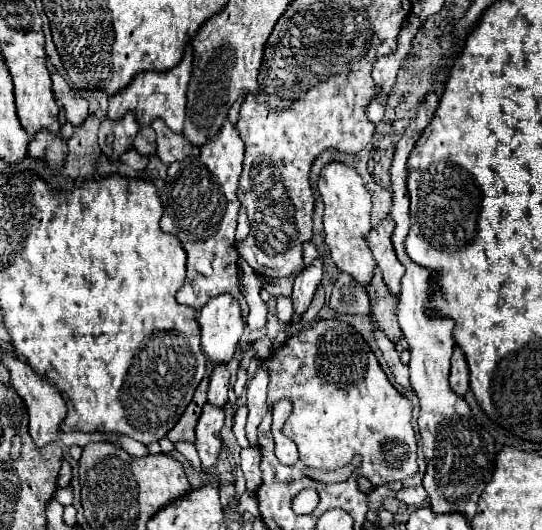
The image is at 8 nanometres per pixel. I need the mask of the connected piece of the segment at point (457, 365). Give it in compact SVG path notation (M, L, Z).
M459 345L453 347L453 357L451 357L451 375L449 375L451 389L457 395L465 395L469 389L469 369L465 361L465 353L461 351Z

